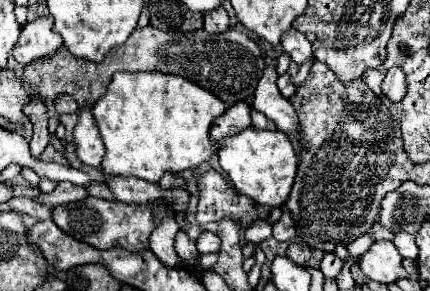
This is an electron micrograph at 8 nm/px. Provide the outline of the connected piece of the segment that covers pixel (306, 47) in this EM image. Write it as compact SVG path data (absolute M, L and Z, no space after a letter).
M290 29L284 39L282 39L282 47L284 51L292 57L294 63L304 63L306 59L308 61L314 61L314 53L312 53L312 43L298 31Z

